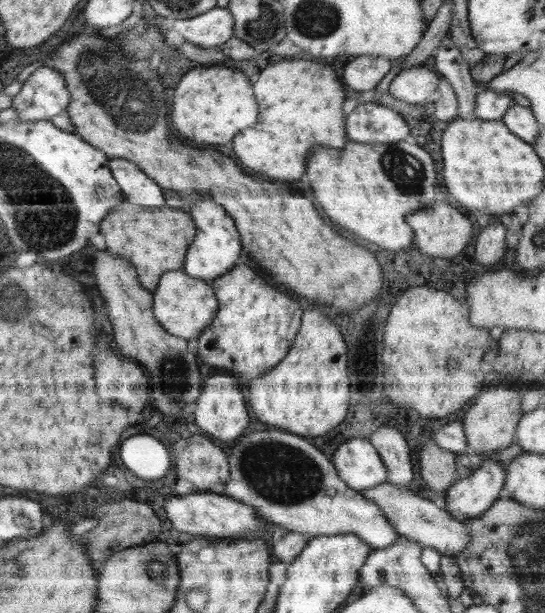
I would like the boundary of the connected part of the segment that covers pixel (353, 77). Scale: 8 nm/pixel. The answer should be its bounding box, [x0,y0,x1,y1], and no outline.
[345,55,391,95]

